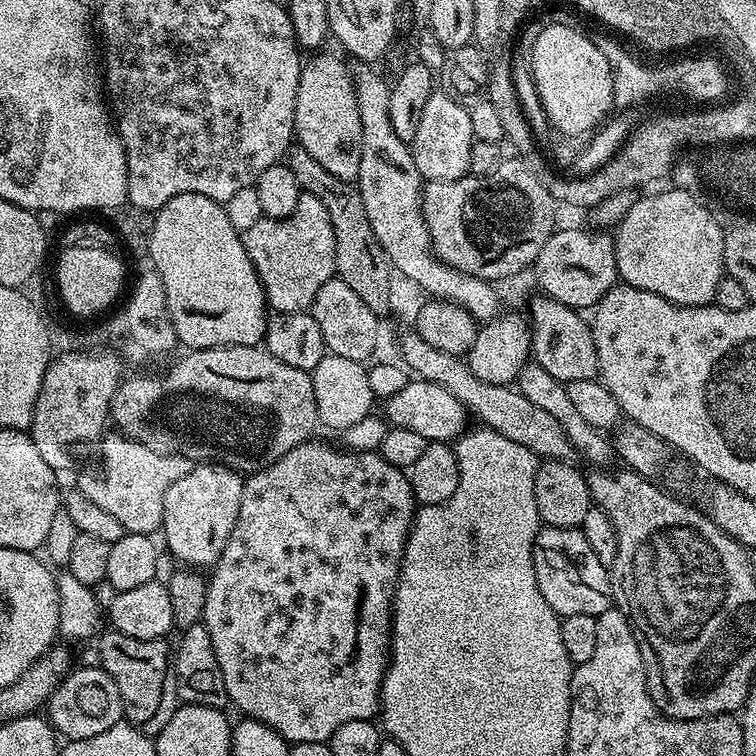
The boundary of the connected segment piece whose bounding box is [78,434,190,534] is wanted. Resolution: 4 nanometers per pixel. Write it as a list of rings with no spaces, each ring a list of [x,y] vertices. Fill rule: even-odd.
[[[105,435],[98,449],[99,455],[104,455],[104,477],[82,481],[78,484],[79,491],[102,506],[102,510],[114,514],[114,518],[122,522],[125,532],[155,533],[155,528],[157,531],[164,522],[166,490],[188,472],[190,461],[174,452],[156,452],[129,436],[115,435]]]

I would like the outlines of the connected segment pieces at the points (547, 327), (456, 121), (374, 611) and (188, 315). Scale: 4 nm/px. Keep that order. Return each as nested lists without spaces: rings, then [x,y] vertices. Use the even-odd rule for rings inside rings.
[[[536,294],[527,301],[526,310],[532,330],[532,356],[535,363],[546,370],[546,374],[564,384],[586,382],[599,377],[598,350],[594,350],[592,325],[585,317],[584,320],[580,317],[583,315],[577,309],[562,306],[562,302],[549,296]]]
[[[433,90],[422,109],[422,118],[418,118],[418,134],[414,134],[410,145],[414,166],[420,177],[425,181],[450,182],[469,175],[473,143],[471,111],[465,105],[454,102],[450,94]]]
[[[313,438],[294,446],[294,450],[278,458],[278,462],[251,473],[244,482],[242,506],[238,506],[238,522],[234,522],[226,550],[222,550],[211,569],[212,577],[209,575],[206,580],[208,593],[202,623],[210,634],[210,642],[214,642],[214,654],[226,682],[231,707],[236,707],[249,720],[270,726],[289,745],[331,741],[334,730],[338,730],[342,722],[372,720],[379,713],[380,688],[384,685],[384,672],[390,659],[392,602],[396,599],[396,581],[400,578],[400,563],[404,561],[408,531],[418,511],[405,469],[390,466],[390,462],[386,462],[379,451],[341,451],[323,444],[319,438]]]
[[[178,194],[178,198],[170,198],[170,202],[166,202],[166,206],[156,209],[156,221],[154,222],[154,234],[150,234],[150,246],[148,247],[148,256],[152,260],[151,267],[162,278],[162,286],[166,290],[166,302],[170,310],[170,318],[172,325],[176,331],[177,341],[181,345],[185,344],[185,349],[195,350],[198,348],[221,348],[222,346],[250,346],[257,347],[263,341],[266,334],[266,326],[270,309],[267,300],[264,298],[264,287],[258,278],[258,274],[254,270],[254,266],[250,262],[250,258],[244,249],[244,242],[241,233],[234,230],[234,226],[230,226],[230,218],[226,218],[226,210],[223,203],[218,200],[206,198],[206,194]]]

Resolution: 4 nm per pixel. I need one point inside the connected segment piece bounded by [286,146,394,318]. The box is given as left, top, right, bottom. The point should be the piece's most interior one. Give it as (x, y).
(360, 261)

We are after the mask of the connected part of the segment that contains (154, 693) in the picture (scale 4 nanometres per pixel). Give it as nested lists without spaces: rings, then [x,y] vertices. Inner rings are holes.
[[[105,631],[99,637],[100,659],[98,664],[114,678],[115,685],[122,698],[123,719],[141,735],[154,738],[170,722],[175,714],[176,683],[174,682],[174,648],[167,639],[143,640],[129,638],[121,632]]]

